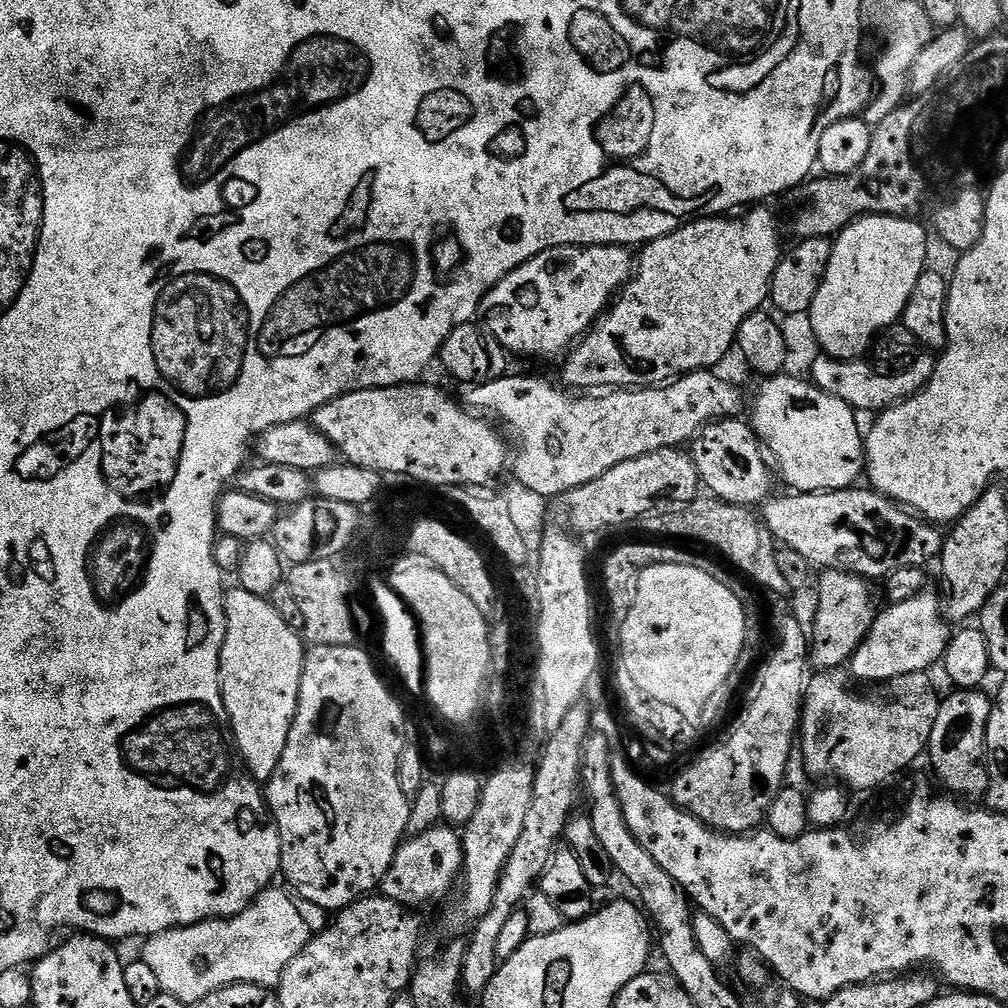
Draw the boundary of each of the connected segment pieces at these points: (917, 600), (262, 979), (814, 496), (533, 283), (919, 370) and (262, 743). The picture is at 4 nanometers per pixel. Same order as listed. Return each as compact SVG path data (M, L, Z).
M920 592L909 600L900 600L888 609L877 611L876 621L868 632L868 637L858 646L852 656L851 679L861 680L864 686L884 684L906 674L927 673L941 663L944 651L948 649L950 621L945 605L932 592Z
M276 887L265 888L256 895L252 904L246 906L246 910L242 910L237 916L226 916L222 920L201 920L198 924L171 928L158 933L157 936L147 937L143 941L142 958L146 966L154 970L154 975L160 983L160 990L174 994L174 998L194 1006L211 992L217 992L220 988L231 984L257 984L263 988L275 989L286 966L290 966L290 962L294 962L294 958L302 954L302 950L311 942L314 935L314 929L308 925L307 918L300 913L301 905L283 887L282 889Z
M860 487L769 498L762 505L764 525L777 545L798 550L817 569L847 572L872 582L903 568L920 568L939 557L945 537L937 525L871 487Z
M566 244L562 248L547 248L489 290L480 303L479 315L484 327L502 342L509 354L563 353L608 311L614 297L632 279L634 256L628 252L631 251L627 247L618 244Z
M823 354L817 355L817 360L812 364L811 383L822 389L826 394L834 394L834 398L842 398L846 406L856 409L857 413L872 412L879 414L885 408L890 408L894 404L900 404L911 396L917 396L928 387L934 370L936 369L937 357L932 354L924 354L920 361L913 368L908 368L905 372L896 372L893 376L887 376L884 372L879 372L876 368L871 368L867 364L867 359L839 360L833 356Z
M233 587L232 593L224 596L224 613L228 619L226 638L220 655L220 683L224 689L224 709L230 721L230 731L238 756L244 759L243 767L257 782L267 782L278 762L282 762L286 742L290 738L292 723L298 710L300 683L304 669L306 644L301 633L286 624L278 614L271 599L250 594L245 588Z

